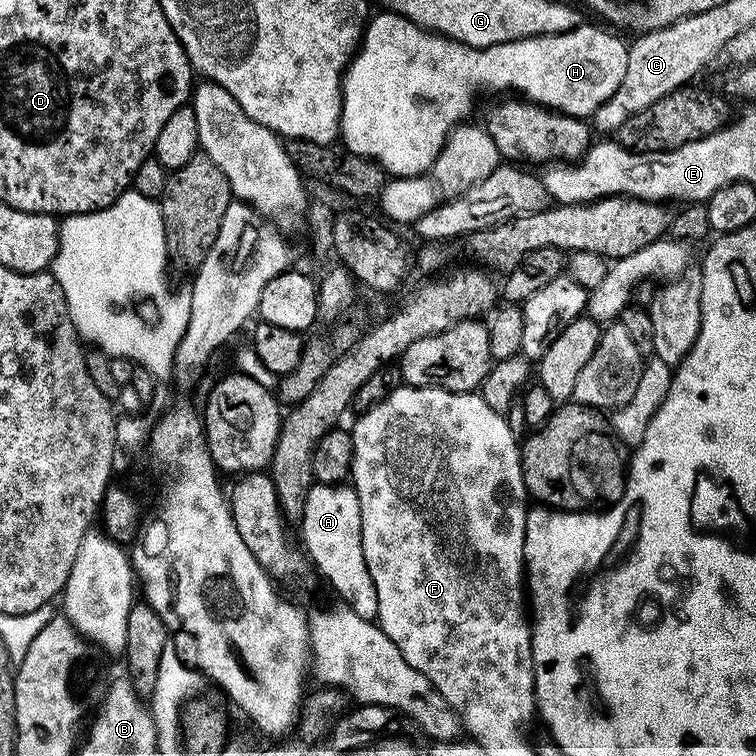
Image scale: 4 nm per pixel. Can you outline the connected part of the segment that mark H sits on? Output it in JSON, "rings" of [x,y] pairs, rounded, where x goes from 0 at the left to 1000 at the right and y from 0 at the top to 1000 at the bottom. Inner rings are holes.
{"rings":[[[507,13],[488,25],[483,40],[481,52],[476,56],[476,62],[470,74],[466,75],[466,83],[460,86],[455,104],[452,107],[452,146],[450,147],[450,180],[452,181],[454,194],[462,196],[468,204],[488,206],[496,212],[515,234],[526,233],[560,233],[570,224],[573,214],[579,209],[585,193],[590,188],[593,176],[603,168],[604,164],[620,157],[619,147],[624,143],[624,136],[630,132],[630,120],[634,116],[642,116],[646,122],[661,122],[656,124],[672,124],[679,116],[679,123],[697,130],[705,138],[718,138],[722,143],[729,143],[737,148],[747,148],[750,153],[766,153],[769,156],[782,155],[783,149],[817,119],[823,111],[823,102],[828,98],[828,77],[831,75],[831,58],[820,54],[808,41],[798,42],[794,37],[776,37],[769,34],[759,37],[754,42],[741,42],[735,48],[702,48],[694,53],[676,53],[659,61],[647,63],[619,63],[615,58],[607,58],[603,53],[593,53],[587,48],[579,48],[575,42],[566,41],[565,37],[548,30],[538,21],[532,21],[526,16]]]}

